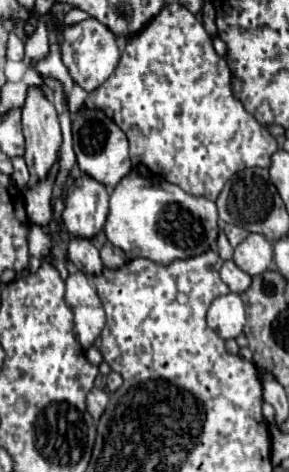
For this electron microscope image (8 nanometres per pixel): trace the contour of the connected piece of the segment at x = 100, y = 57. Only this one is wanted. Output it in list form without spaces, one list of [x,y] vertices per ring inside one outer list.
[[[92,17],[74,27],[64,25],[62,31],[56,29],[56,41],[62,45],[62,59],[64,59],[66,67],[70,69],[72,79],[88,93],[94,91],[96,87],[100,87],[114,73],[114,69],[120,61],[116,37],[110,33],[108,27],[104,27],[100,21],[96,21]]]

